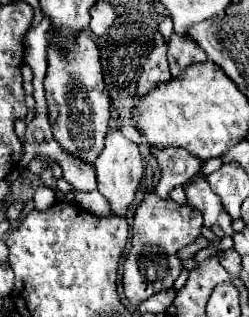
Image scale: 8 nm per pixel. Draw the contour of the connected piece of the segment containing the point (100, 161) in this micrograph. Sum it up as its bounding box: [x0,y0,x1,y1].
[94,131,142,217]

